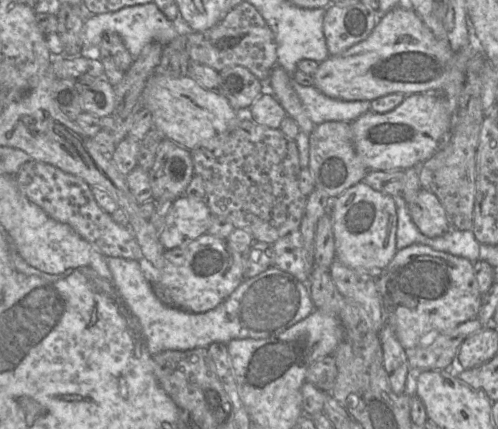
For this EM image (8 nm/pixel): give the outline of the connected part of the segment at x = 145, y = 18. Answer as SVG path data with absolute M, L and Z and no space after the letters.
M154 2L133 5L115 12L90 15L86 18L80 55L89 59L99 59L100 43L107 32L115 32L121 37L133 59L136 59L149 43L159 42L165 46L178 36L174 22L169 20Z

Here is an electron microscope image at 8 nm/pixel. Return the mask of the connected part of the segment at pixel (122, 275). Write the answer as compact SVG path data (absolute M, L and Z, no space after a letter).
M120 257L105 258L114 286L134 317L151 355L165 350L208 348L213 342L227 345L232 339L268 338L282 333L315 310L308 285L274 265L256 276L244 278L214 309L193 313L165 305L154 293L139 261Z

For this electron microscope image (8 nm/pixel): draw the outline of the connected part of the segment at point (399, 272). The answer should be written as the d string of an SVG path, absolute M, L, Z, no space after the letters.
M412 244L397 250L390 263L379 273L374 273L380 303L383 308L383 325L389 324L404 349L412 349L431 331L442 333L459 324L477 318L481 294L478 290L473 262L466 258L438 251L428 245Z

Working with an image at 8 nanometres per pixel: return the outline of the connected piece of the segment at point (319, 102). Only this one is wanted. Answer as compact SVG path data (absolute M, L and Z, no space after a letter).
M292 79L292 87L300 98L304 109L314 125L327 121L353 122L370 110L371 101L343 101L330 98L320 92L314 86L302 86Z

